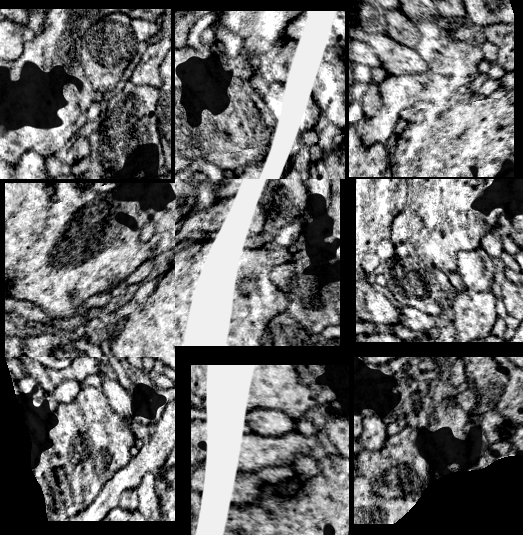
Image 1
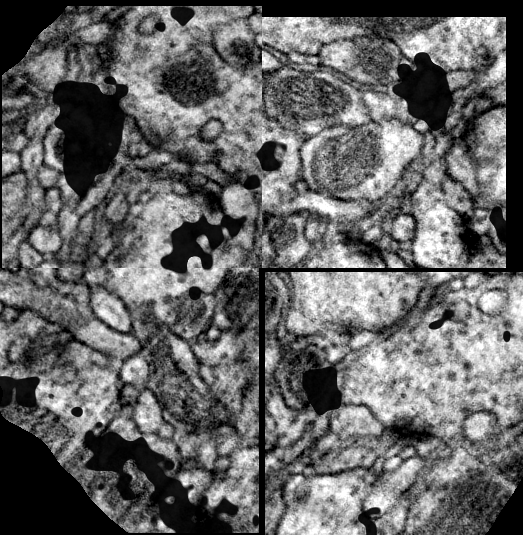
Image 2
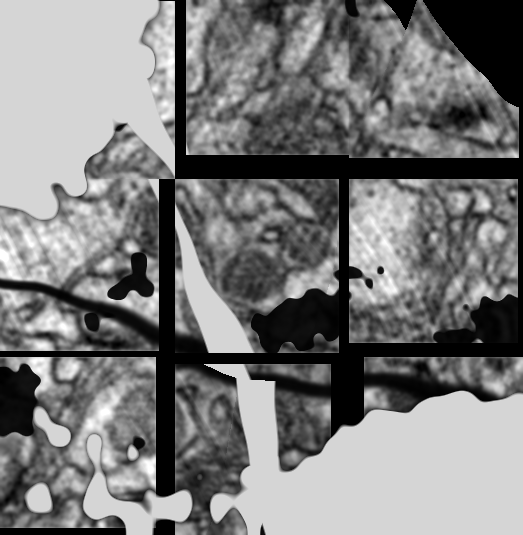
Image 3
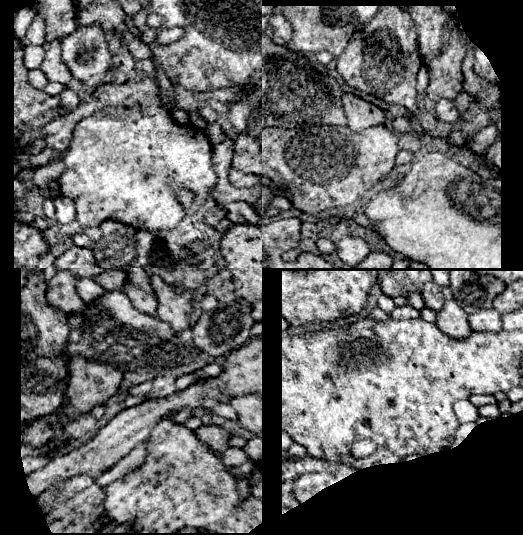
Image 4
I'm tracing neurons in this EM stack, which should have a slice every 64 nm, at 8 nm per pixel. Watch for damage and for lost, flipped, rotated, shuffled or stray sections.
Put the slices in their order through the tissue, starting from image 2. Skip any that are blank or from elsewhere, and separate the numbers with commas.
2, 3, 1, 4

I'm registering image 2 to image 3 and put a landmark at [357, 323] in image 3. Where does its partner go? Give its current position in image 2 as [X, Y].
[202, 182]

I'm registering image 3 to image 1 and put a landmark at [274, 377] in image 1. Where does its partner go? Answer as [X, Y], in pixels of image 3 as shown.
[374, 205]

